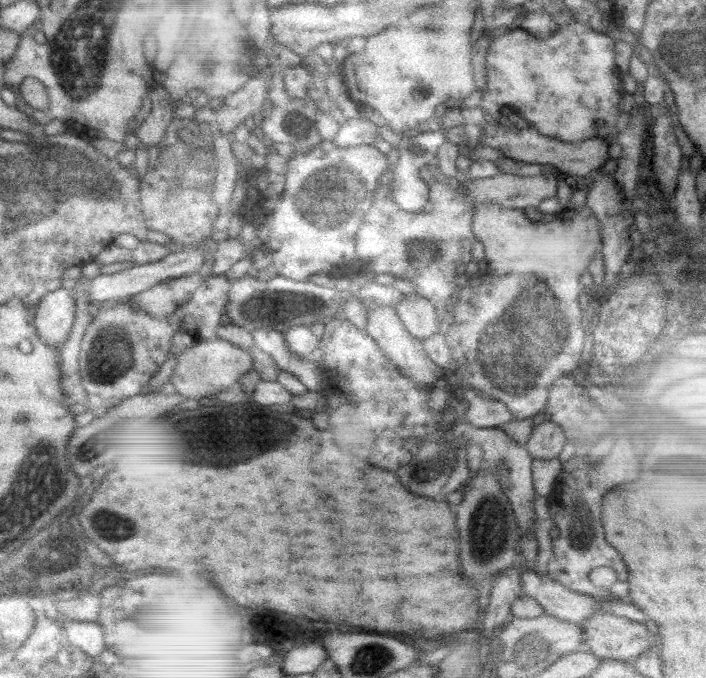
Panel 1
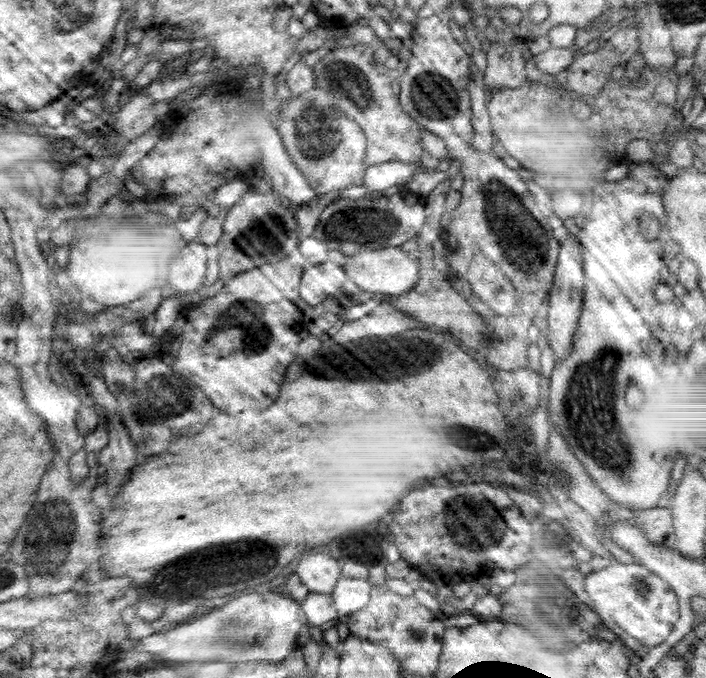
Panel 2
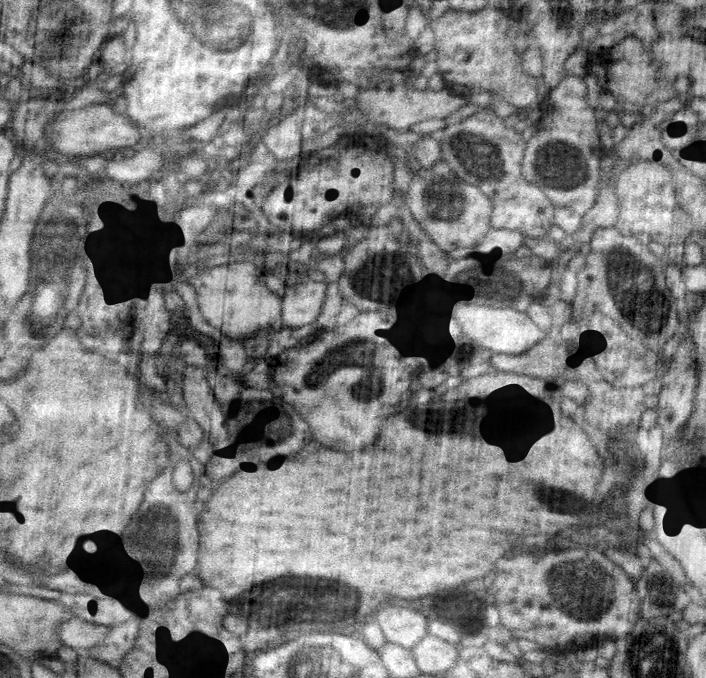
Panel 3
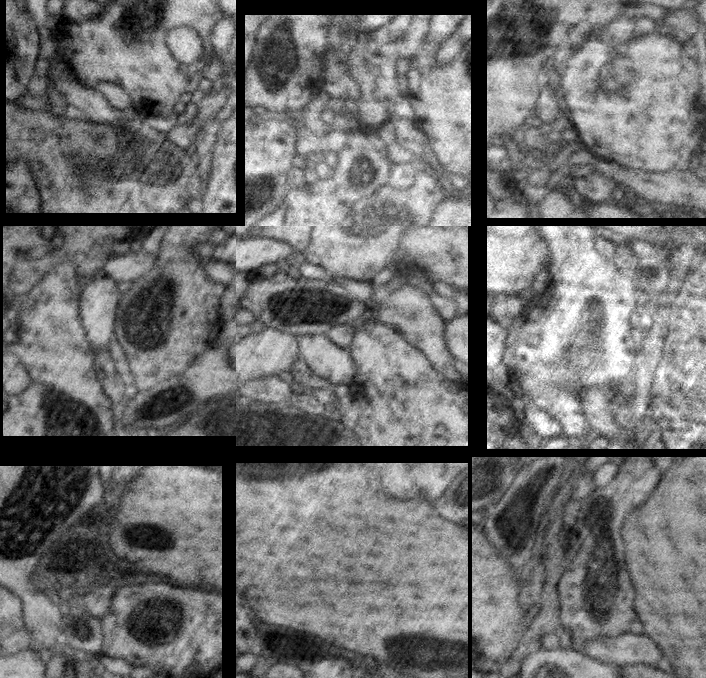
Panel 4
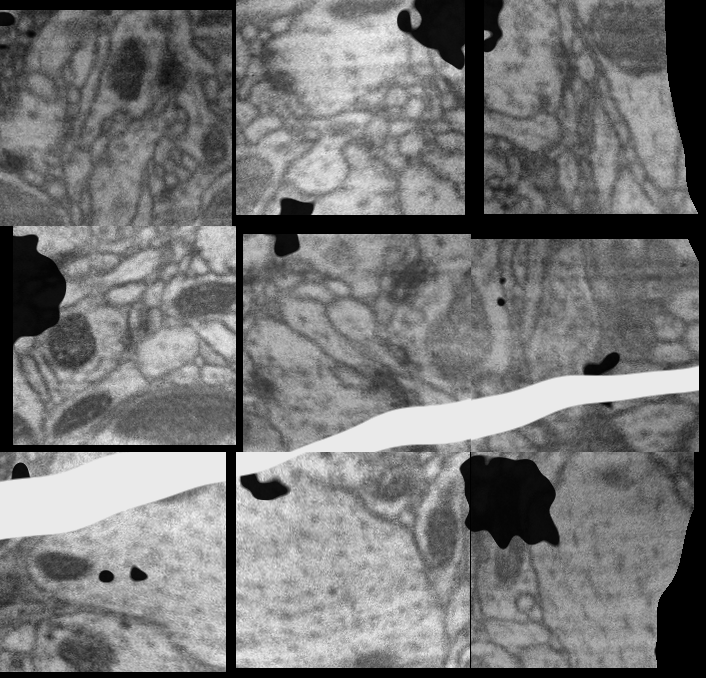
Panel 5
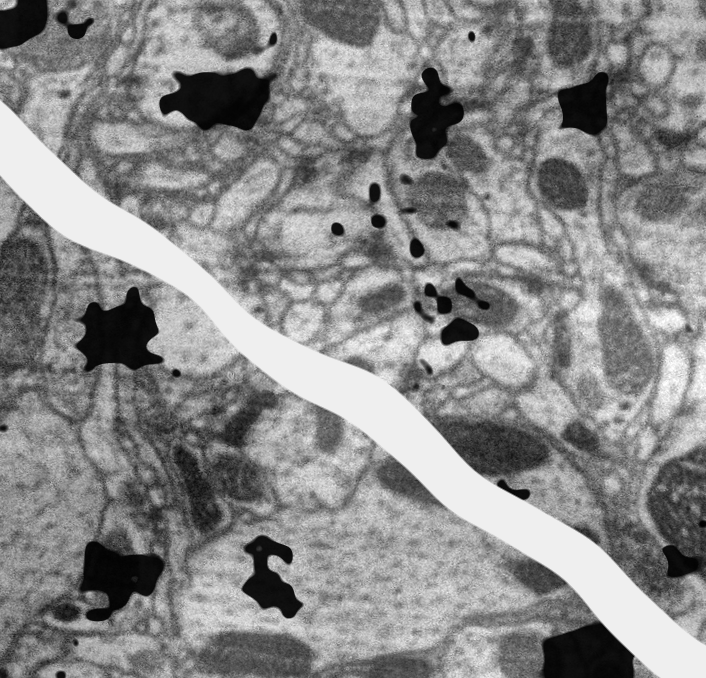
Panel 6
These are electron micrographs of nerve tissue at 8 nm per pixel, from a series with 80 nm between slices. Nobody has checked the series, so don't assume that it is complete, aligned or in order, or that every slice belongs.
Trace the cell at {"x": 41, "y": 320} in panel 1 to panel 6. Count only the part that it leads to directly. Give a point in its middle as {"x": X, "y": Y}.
{"x": 674, "y": 363}

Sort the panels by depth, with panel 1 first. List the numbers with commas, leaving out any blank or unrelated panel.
1, 5, 4, 6, 2, 3

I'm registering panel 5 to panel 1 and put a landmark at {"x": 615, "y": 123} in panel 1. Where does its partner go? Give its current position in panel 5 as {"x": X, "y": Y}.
{"x": 558, "y": 98}

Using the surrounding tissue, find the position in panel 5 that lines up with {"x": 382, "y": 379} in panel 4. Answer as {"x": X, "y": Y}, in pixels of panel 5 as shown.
{"x": 282, "y": 367}

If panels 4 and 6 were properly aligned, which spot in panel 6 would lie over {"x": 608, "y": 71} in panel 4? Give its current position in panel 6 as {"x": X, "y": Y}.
{"x": 240, "y": 26}

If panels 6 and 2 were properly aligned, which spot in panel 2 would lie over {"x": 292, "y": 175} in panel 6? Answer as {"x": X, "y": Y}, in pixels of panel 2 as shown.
{"x": 162, "y": 119}

